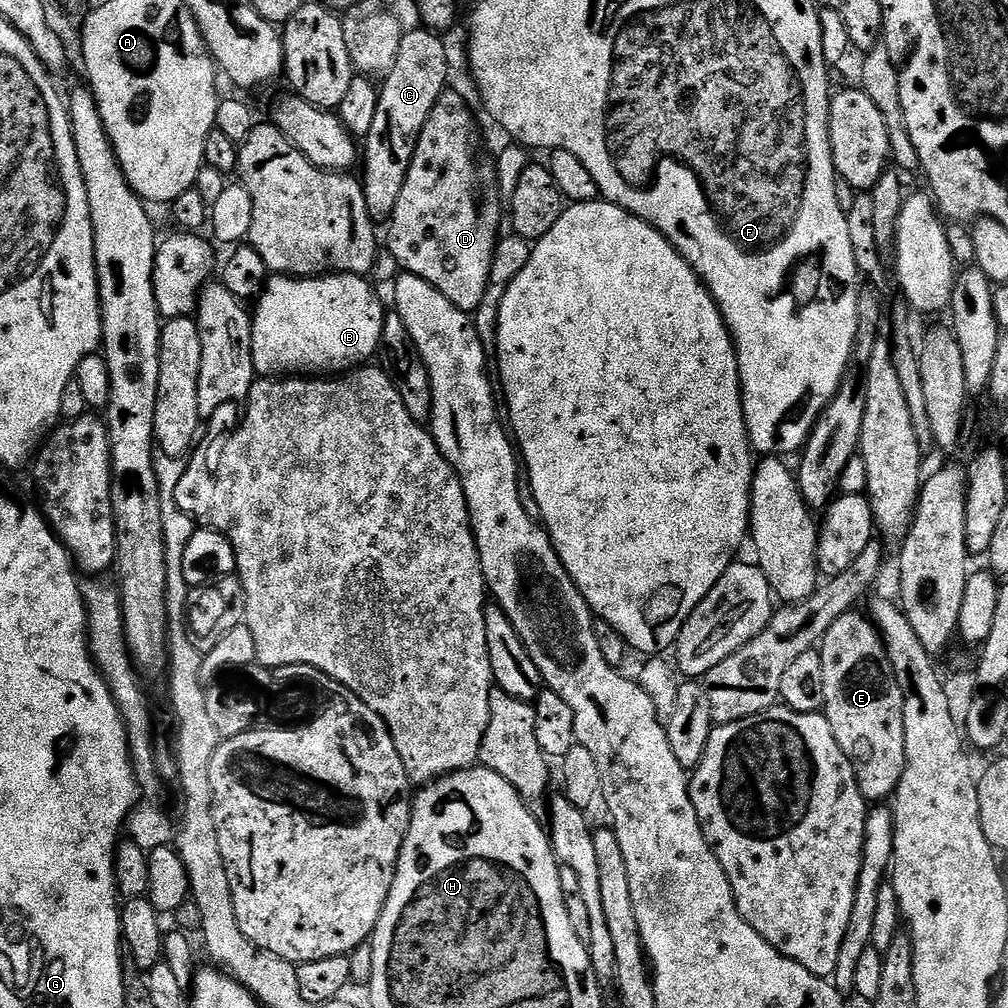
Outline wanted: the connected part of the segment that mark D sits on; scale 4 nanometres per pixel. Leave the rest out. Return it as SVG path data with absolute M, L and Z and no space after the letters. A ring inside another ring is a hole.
M446 90L438 102L434 102L434 110L430 118L426 118L422 134L418 134L414 162L410 162L410 170L406 170L406 183L402 186L402 194L398 194L398 206L394 206L394 214L387 225L388 248L403 271L430 282L430 286L446 294L454 306L472 314L482 302L490 282L502 204L492 195L485 198L484 205L480 205L480 128L467 98L452 91Z

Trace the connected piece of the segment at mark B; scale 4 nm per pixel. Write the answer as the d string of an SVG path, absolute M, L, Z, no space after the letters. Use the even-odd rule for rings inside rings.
M349 272L311 278L280 274L269 279L252 316L252 357L257 377L344 374L367 365L368 359L381 351L386 315L379 294L368 282Z

